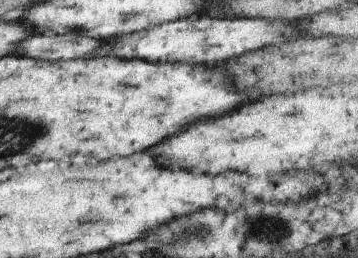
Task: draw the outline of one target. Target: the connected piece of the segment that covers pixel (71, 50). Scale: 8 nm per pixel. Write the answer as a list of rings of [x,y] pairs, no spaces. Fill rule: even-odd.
[[[55,33],[30,34],[22,38],[16,45],[16,55],[42,59],[42,61],[60,61],[84,57],[100,47],[100,41],[90,37],[68,34],[59,36]]]

